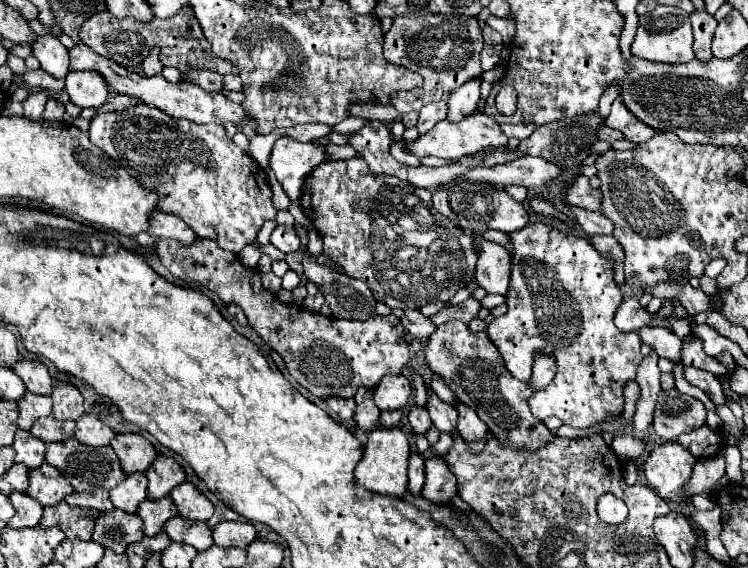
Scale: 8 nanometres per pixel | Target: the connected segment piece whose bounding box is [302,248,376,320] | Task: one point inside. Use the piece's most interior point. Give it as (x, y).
(349, 298)

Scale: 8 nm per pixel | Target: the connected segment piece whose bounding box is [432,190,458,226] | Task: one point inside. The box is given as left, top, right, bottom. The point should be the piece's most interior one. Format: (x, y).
(440, 198)

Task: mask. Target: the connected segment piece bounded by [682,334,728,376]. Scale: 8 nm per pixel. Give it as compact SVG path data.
M692 334L682 338L682 364L694 364L696 368L708 370L716 376L722 376L728 372L714 356L708 356L704 352L702 340L698 336L692 336Z

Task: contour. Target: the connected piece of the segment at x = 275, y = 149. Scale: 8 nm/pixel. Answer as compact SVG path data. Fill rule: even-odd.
M280 136L272 146L268 166L274 170L276 180L282 184L288 198L292 202L300 202L304 178L324 160L326 154L322 146L310 142L304 144L290 136Z

